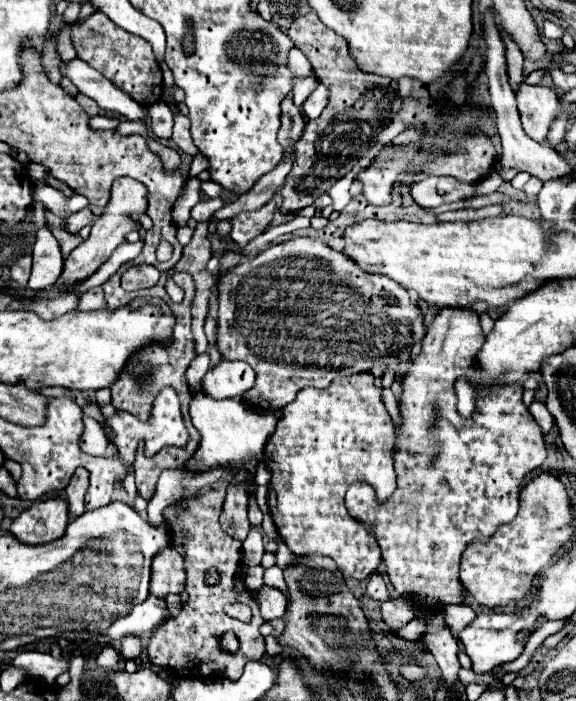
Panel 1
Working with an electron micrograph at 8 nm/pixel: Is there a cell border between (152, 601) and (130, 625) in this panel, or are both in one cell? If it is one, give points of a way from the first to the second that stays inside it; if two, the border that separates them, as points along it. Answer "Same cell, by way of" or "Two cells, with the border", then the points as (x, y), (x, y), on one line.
Same cell, by way of (146, 618)

